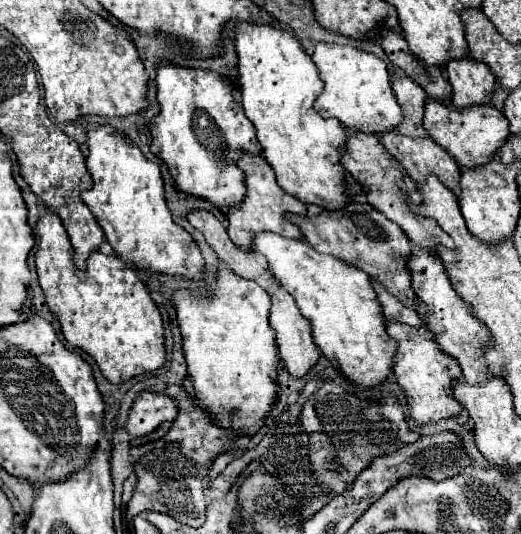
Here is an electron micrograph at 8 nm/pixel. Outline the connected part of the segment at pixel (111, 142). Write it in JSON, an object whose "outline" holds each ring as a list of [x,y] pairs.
{"outline":[[[110,126],[94,128],[88,134],[86,144],[90,150],[90,154],[86,158],[86,166],[94,180],[94,186],[92,186],[92,190],[82,192],[80,198],[82,198],[82,202],[86,202],[90,212],[96,216],[96,222],[104,230],[106,240],[114,248],[114,254],[120,256],[124,262],[134,264],[136,270],[150,270],[154,274],[170,274],[170,276],[180,276],[186,280],[202,280],[204,278],[204,258],[202,258],[196,242],[192,240],[192,236],[184,228],[174,224],[174,220],[166,208],[160,168],[154,162],[146,160],[144,154],[138,150],[138,146],[134,146],[126,136],[118,134]]]}

